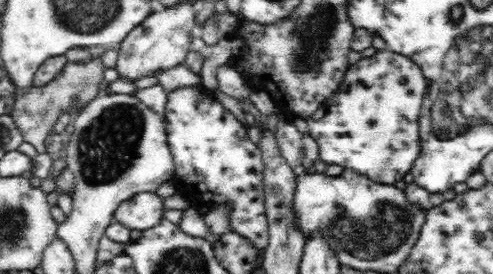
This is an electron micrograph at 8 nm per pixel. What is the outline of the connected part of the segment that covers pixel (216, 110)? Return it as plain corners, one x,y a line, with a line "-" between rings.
204,87
175,89
168,96
165,121
168,144
175,163
174,182
177,192
189,198
191,209
206,207
207,211
214,209
220,203
229,203
231,207
228,231
242,234
251,245
264,251
269,241
268,222
263,195
263,172
265,165
263,154
256,143
248,137
248,126
245,126
224,105
217,104
209,91

